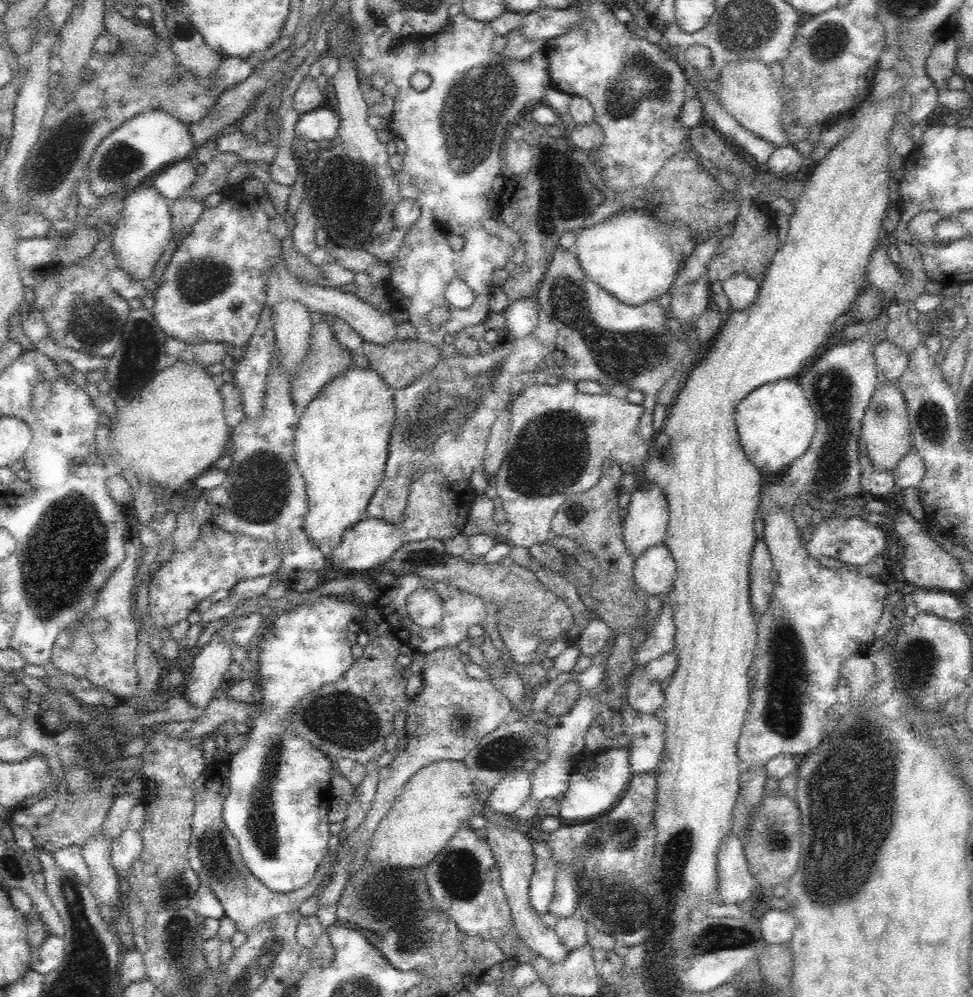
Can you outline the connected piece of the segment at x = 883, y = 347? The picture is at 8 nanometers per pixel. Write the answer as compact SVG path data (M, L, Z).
M882 338L875 348L879 384L896 382L908 366L909 354Z

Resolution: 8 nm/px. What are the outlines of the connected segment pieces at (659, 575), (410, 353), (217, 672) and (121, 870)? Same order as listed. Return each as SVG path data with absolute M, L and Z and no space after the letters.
M664 544L650 547L635 560L633 578L648 596L668 594L676 580L675 560Z
M417 338L404 341L394 339L390 344L385 345L363 341L361 352L368 357L369 367L378 372L386 385L394 390L406 388L406 386L412 384L412 380L420 378L430 368L434 368L436 362L442 357L439 347L419 341Z
M224 637L212 638L198 652L192 662L192 672L186 679L185 694L192 707L204 710L224 681L224 672L232 664L232 649Z
M124 829L111 844L110 862L116 874L125 874L143 850L142 835L139 831Z

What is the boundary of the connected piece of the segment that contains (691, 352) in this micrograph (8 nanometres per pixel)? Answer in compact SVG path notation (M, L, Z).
M561 246L553 252L552 260L538 285L535 298L541 309L557 326L556 348L564 354L565 360L562 367L557 370L561 377L575 383L580 380L597 380L606 388L623 385L632 390L640 390L644 393L642 405L646 410L638 420L637 432L643 440L650 440L656 434L652 426L652 413L657 405L656 394L660 392L660 387L682 368L682 364L686 364L688 370L691 370L702 355L694 323L682 324L679 329L682 333L674 333L672 329L668 329L666 324L668 318L658 300L648 300L640 306L618 302L614 296L604 292L586 276L573 248L566 249Z

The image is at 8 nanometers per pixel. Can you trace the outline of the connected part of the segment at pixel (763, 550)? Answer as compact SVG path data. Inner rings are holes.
M763 538L757 539L749 564L750 603L756 615L756 622L769 607L775 584L770 580L773 562Z

